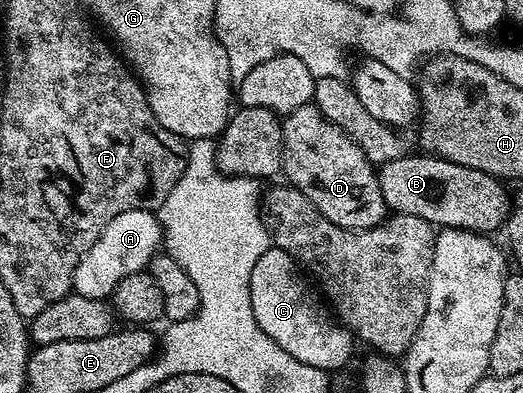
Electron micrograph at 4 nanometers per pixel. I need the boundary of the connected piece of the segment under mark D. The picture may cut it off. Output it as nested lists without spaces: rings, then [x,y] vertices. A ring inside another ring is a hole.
[[[314,104],[294,108],[283,119],[281,156],[282,174],[287,185],[298,188],[326,220],[351,230],[377,226],[386,217],[386,207],[379,190],[373,163],[356,147],[352,139],[322,116]]]

